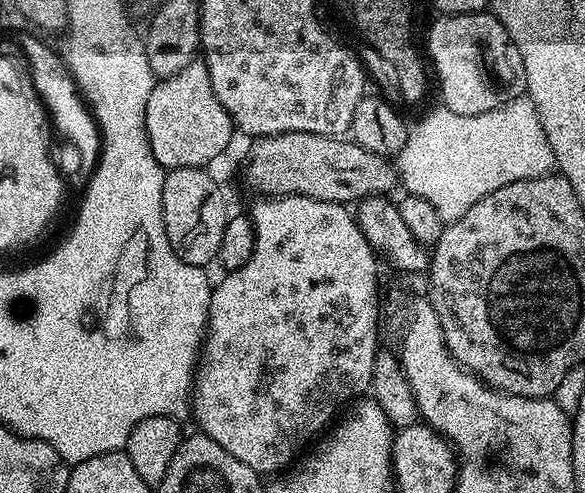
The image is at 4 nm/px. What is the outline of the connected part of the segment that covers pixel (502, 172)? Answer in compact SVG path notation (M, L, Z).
M520 97L497 109L489 109L489 113L476 115L438 110L429 112L416 127L414 124L408 130L405 145L397 156L397 170L399 183L404 187L402 190L408 195L425 197L425 201L429 201L429 205L437 209L444 224L457 221L457 217L465 217L465 213L469 213L469 209L473 209L473 205L477 205L481 197L493 193L493 189L501 189L501 185L513 185L513 181L552 174L555 167L553 149L549 149L545 129L531 99Z

